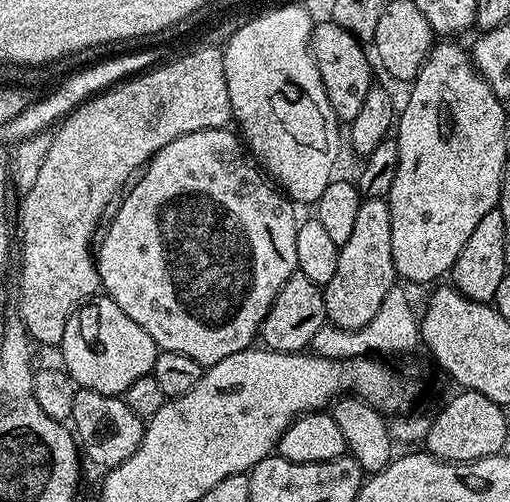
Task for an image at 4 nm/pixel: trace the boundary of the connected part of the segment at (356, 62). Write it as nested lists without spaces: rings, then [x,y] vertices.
[[[329,19],[319,20],[310,36],[310,50],[314,53],[314,62],[318,64],[328,103],[332,103],[332,111],[342,123],[356,119],[364,99],[368,99],[368,91],[375,84],[374,77],[370,74],[371,58],[368,53],[366,58],[362,49],[365,49],[363,42],[356,40],[347,29]]]

